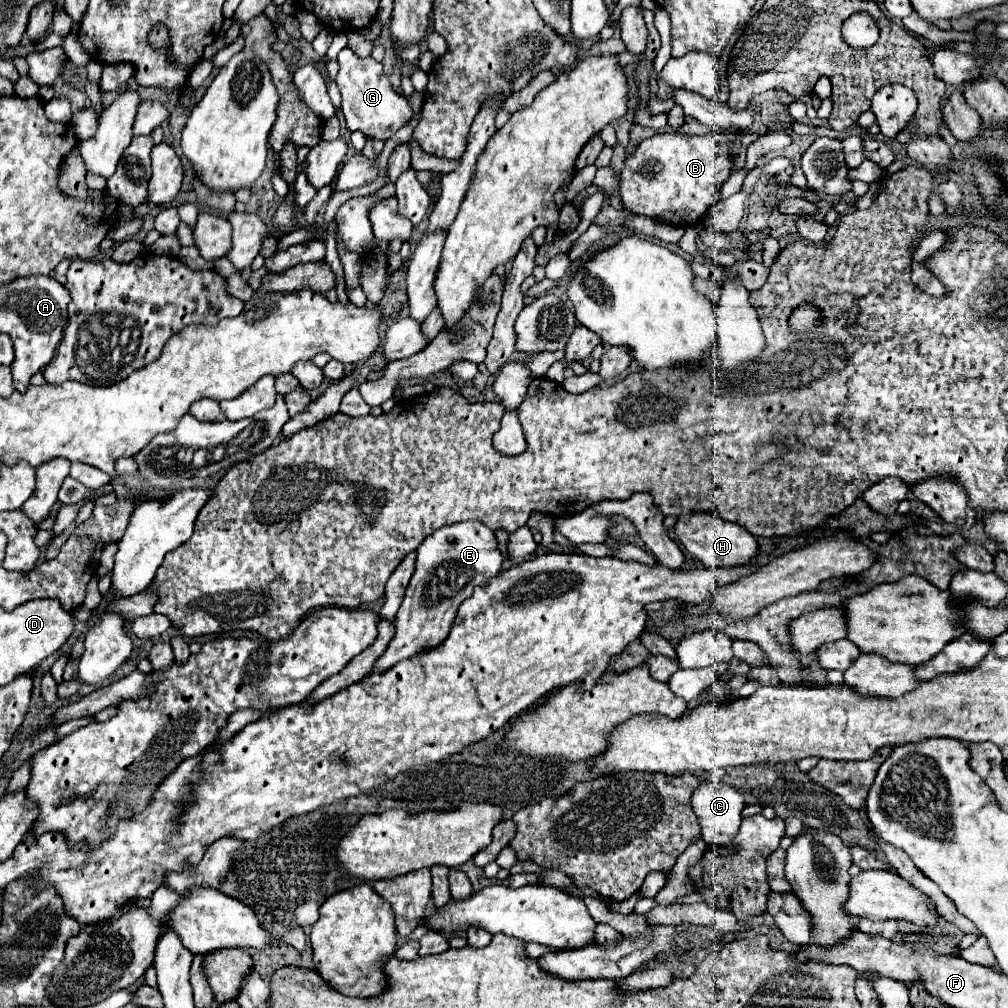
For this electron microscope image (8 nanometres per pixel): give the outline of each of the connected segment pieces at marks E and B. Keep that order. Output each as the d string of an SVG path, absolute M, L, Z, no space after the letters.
M479 520L447 524L427 536L427 540L423 540L423 544L417 548L415 574L407 586L403 604L395 618L395 638L387 646L385 654L377 660L373 672L383 672L395 666L399 660L415 656L423 648L441 644L451 630L459 604L471 598L475 586L481 586L485 584L485 580L497 576L501 572L501 564L503 556L497 548L497 538L493 530Z
M655 134L639 142L635 152L625 158L621 170L619 196L633 214L653 218L671 226L687 228L703 222L711 206L719 200L719 192L731 176L731 134Z

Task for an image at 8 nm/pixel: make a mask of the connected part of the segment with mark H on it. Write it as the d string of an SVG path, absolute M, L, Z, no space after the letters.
M699 512L685 518L679 518L675 524L675 534L685 546L687 552L691 552L697 560L703 560L709 568L741 568L751 566L751 562L757 558L757 542L755 538L741 526L729 524L719 520L715 514Z

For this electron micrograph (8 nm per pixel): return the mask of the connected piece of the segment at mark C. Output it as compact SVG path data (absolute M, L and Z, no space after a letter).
M701 782L701 786L691 796L691 808L693 814L699 820L701 826L701 838L707 846L729 846L735 838L735 832L741 824L741 810L745 808L743 794L729 784L723 782Z

